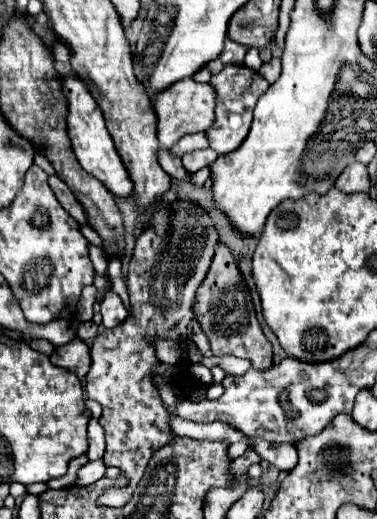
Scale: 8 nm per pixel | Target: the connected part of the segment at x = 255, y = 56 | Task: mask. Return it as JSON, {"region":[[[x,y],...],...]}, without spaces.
{"region":[[[255,47],[249,48],[244,58],[244,65],[258,71],[262,64],[263,62],[259,55],[259,49]]]}

